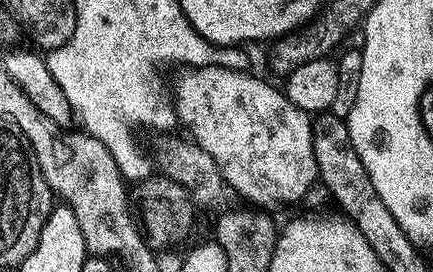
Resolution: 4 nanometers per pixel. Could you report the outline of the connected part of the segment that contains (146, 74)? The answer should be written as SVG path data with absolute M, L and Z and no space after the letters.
M75 27L73 37L69 37L69 41L56 51L46 52L45 60L49 73L65 95L72 116L83 122L80 123L82 130L97 137L97 141L113 153L113 161L117 161L117 169L127 181L149 179L153 174L153 159L151 163L142 145L135 140L139 123L151 131L167 131L177 123L169 87L163 84L163 75L159 72L162 63L188 63L186 66L191 69L227 67L233 71L242 71L247 67L246 50L238 46L216 47L196 34L192 27L188 31L78 31Z

